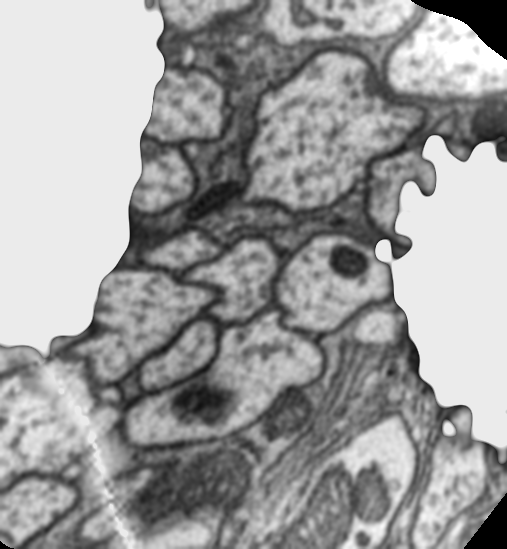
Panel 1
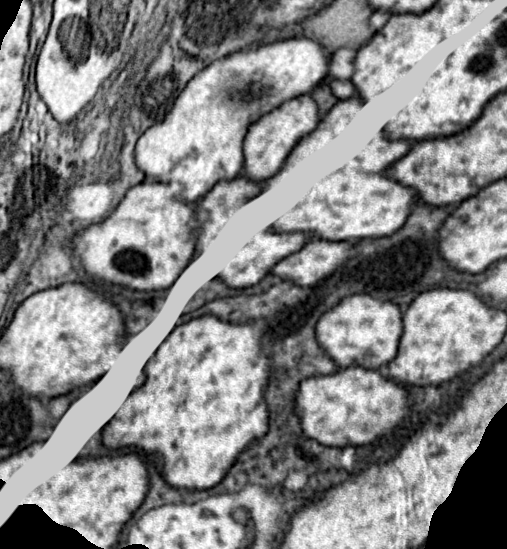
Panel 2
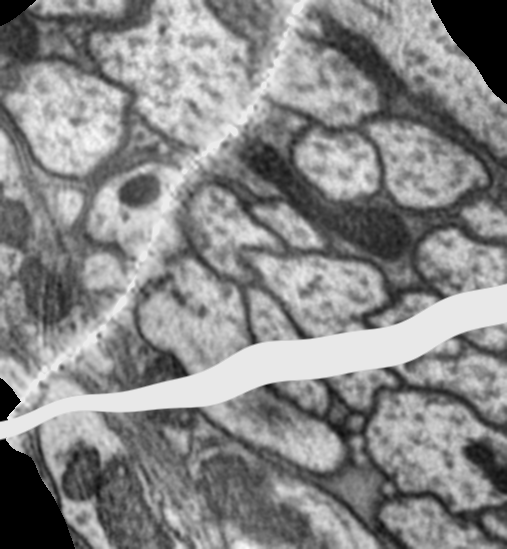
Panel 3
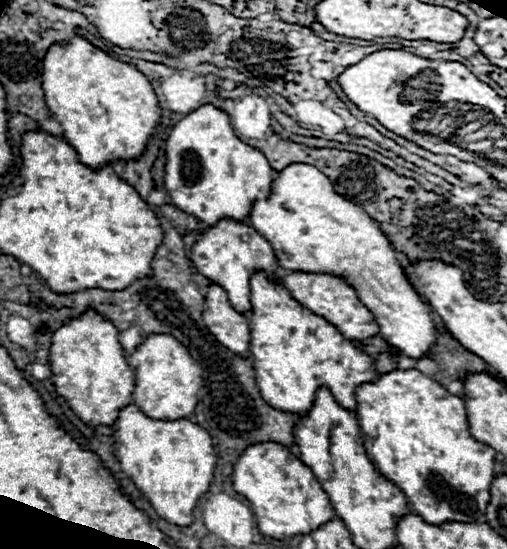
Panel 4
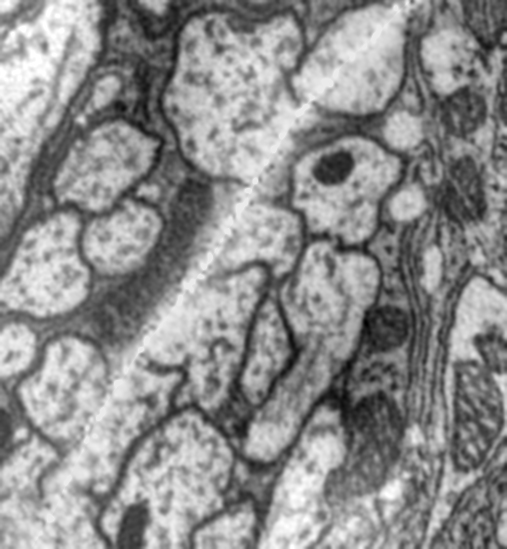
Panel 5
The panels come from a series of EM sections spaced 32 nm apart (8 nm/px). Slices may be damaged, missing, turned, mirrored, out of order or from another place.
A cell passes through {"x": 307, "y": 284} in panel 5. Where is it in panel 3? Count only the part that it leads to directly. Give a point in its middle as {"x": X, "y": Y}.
{"x": 203, "y": 323}

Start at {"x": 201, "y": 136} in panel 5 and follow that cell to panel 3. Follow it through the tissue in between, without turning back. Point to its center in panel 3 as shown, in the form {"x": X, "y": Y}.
{"x": 186, "y": 73}

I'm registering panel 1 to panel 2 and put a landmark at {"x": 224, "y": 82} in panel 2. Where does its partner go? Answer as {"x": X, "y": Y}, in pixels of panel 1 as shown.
{"x": 221, "y": 414}

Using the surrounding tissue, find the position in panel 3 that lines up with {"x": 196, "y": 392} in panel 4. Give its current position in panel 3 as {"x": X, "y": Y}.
{"x": 355, "y": 197}

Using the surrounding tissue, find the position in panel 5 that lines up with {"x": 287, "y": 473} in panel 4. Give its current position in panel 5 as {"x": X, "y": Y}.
{"x": 80, "y": 389}

